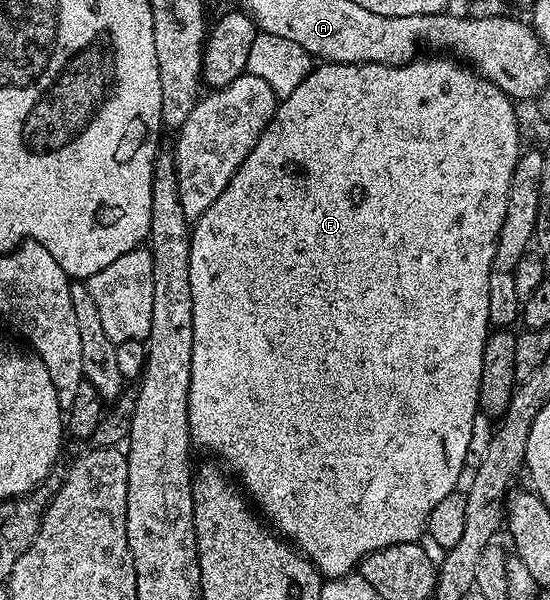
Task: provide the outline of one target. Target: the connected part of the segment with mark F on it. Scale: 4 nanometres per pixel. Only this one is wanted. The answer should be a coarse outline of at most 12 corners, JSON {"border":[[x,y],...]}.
{"border":[[320,63],[190,229],[188,427],[321,578],[480,408],[517,102]]}

